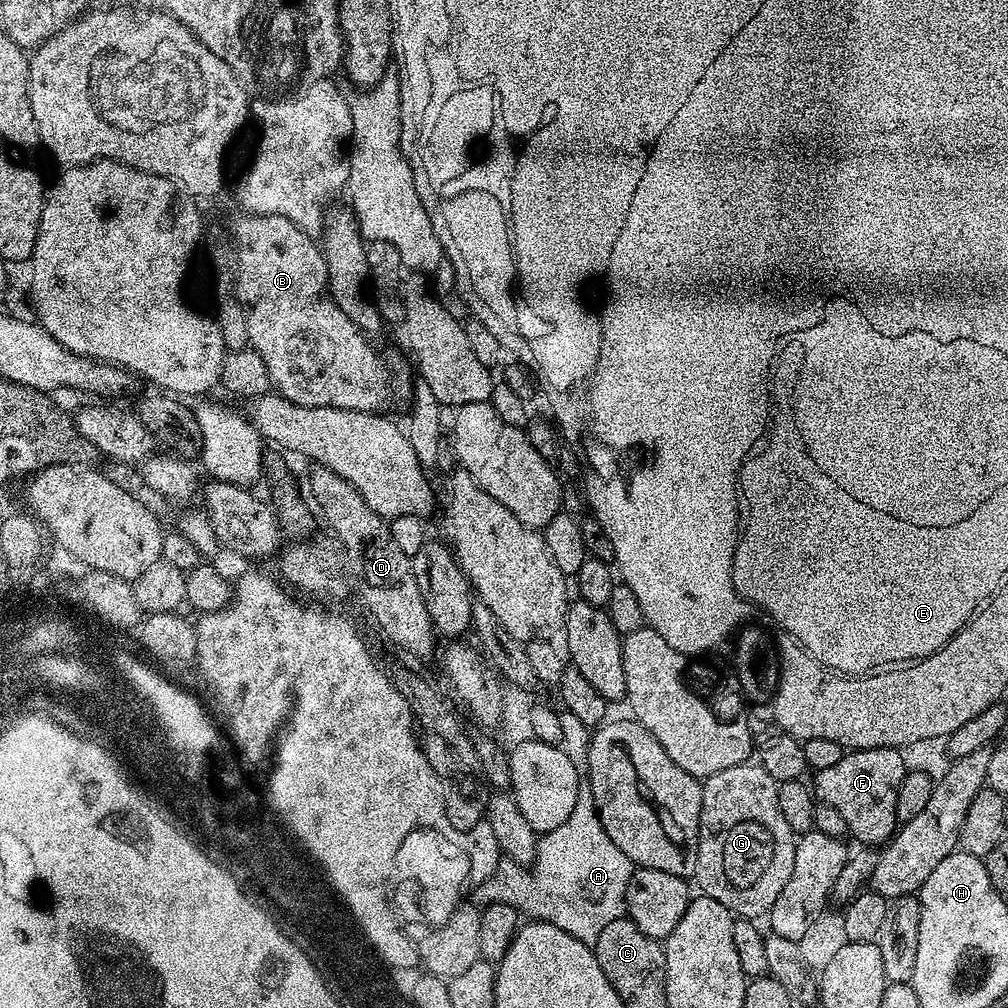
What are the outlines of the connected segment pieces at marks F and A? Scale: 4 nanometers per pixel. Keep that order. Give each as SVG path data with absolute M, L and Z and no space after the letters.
M862 748L845 751L842 762L815 773L814 795L821 804L832 806L846 822L847 831L857 836L864 846L883 846L898 828L898 786L906 765L895 748Z
M584 782L580 786L577 805L566 822L537 839L536 859L530 867L518 865L507 858L501 859L492 873L479 881L474 900L480 906L509 904L529 921L553 924L583 944L592 946L610 922L625 915L626 886L633 871L630 858L626 858L626 854L610 842L610 834L602 830L602 822L592 801L592 791Z

